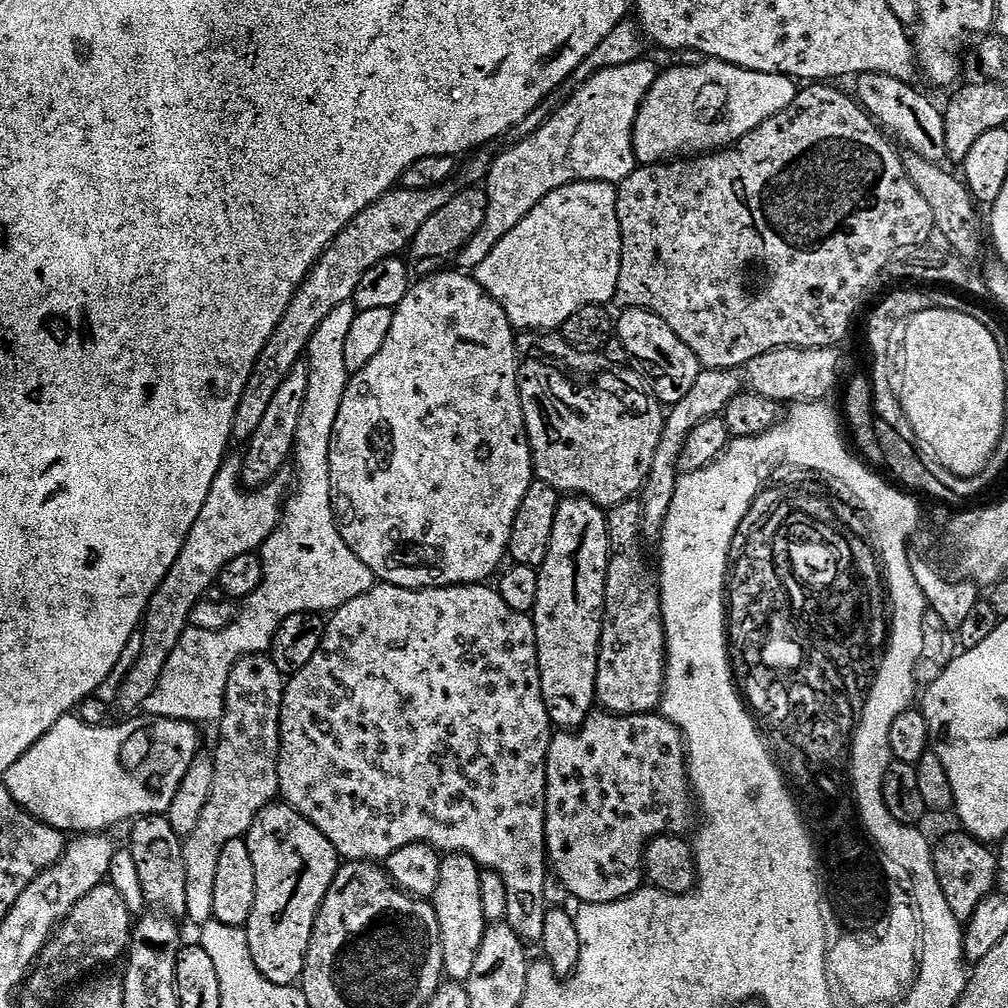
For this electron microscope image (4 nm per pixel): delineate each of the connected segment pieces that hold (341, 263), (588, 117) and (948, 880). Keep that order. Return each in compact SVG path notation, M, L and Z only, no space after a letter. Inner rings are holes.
M455 183L440 184L430 190L410 190L397 186L387 192L378 202L374 202L362 214L355 216L349 224L334 238L334 242L320 256L320 261L312 267L308 277L296 289L294 298L282 314L282 322L270 334L270 342L258 354L250 380L246 382L246 390L242 390L242 398L238 402L238 410L232 423L233 441L247 442L252 439L254 430L258 430L258 422L262 422L262 414L274 399L278 386L286 382L286 374L296 364L301 363L302 357L308 351L311 336L318 326L322 325L326 316L335 307L351 301L358 290L358 282L362 282L362 274L370 270L370 266L378 266L391 256L400 256L411 245L412 239L422 230L422 225L450 202L458 188Z
M641 58L635 64L623 64L595 72L589 80L579 85L580 89L561 106L557 112L553 111L543 126L534 130L534 134L517 139L513 148L505 150L501 156L494 160L494 175L491 177L490 196L494 201L494 224L496 220L496 240L506 238L546 194L558 190L567 184L589 180L590 182L606 182L620 185L638 166L638 161L632 149L632 126L636 121L636 114L640 103L650 86L654 86L658 75L655 68L647 58Z
M957 830L948 832L940 841L935 841L932 849L938 886L942 886L942 894L946 894L950 910L954 910L954 918L961 922L967 922L978 902L993 895L996 888L996 852L988 848L991 847L985 841L969 836L963 830Z

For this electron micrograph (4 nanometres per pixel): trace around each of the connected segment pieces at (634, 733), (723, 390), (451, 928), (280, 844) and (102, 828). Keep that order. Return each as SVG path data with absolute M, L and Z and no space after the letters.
M596 710L581 728L557 731L548 744L546 782L546 859L580 904L605 904L637 892L646 880L644 852L648 843L656 836L684 834L692 824L694 793L688 779L684 733L663 714L618 716Z
M704 368L698 378L694 378L694 387L690 394L682 398L682 402L671 405L664 421L664 429L658 442L658 450L654 454L654 462L650 466L648 480L642 489L642 530L653 538L659 537L664 519L670 510L670 502L674 500L674 490L678 479L678 463L688 433L702 421L712 416L720 416L727 404L738 395L746 384L746 376L739 368Z
M461 852L447 853L440 862L438 886L430 897L431 906L438 914L444 974L452 982L467 982L470 970L474 970L474 958L478 958L478 946L482 946L486 921L482 914L481 871L474 858Z
M287 802L267 804L254 818L254 826L250 826L246 839L256 879L254 910L246 925L250 958L254 958L254 966L258 966L260 973L270 982L295 985L303 977L316 915L334 882L336 871L340 869L341 857L337 856L326 834L322 834L322 830L314 827L300 812L295 812Z
M69 714L63 716L46 735L38 738L38 742L34 742L34 746L30 746L30 750L26 750L26 754L22 754L22 758L18 758L18 762L14 762L14 766L10 766L8 772L3 773L2 783L10 790L14 802L18 802L18 806L26 809L35 820L40 820L46 826L56 828L59 832L65 834L83 834L86 832L107 833L109 831L108 827L111 824L118 823L119 820L131 822L142 816L159 816L167 813L170 802L174 802L174 794L178 794L178 786L182 782L182 778L186 778L186 770L190 770L190 766L196 760L197 756L201 755L201 729L195 724L188 723L187 720L143 719L136 720L133 724L124 724L121 728L112 728L113 726L95 728L86 722L82 722L79 715Z

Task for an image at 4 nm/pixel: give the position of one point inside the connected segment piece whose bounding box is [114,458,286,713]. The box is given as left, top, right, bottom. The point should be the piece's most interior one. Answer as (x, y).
(235, 521)

